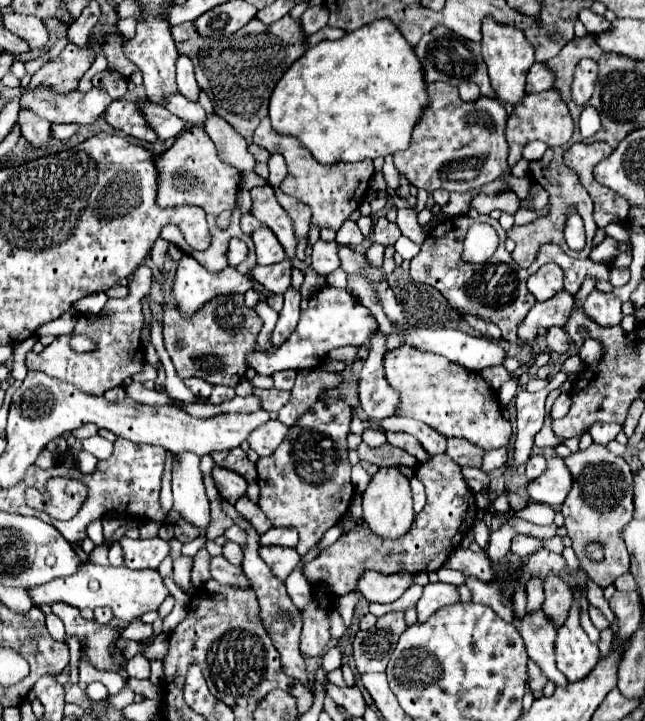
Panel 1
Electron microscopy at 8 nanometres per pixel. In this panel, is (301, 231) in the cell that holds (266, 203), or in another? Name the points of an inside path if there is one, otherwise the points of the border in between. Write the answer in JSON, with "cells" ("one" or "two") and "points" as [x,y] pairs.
{"cells":"two","points":[[275,189],[275,195],[280,206],[284,208],[293,220],[295,233],[299,241]]}

